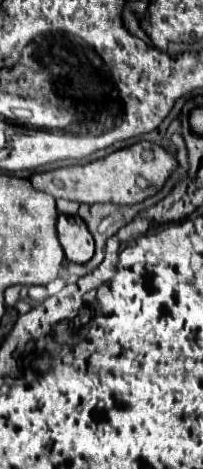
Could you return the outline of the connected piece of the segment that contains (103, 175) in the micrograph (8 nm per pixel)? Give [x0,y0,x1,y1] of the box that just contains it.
[30,142,178,206]

